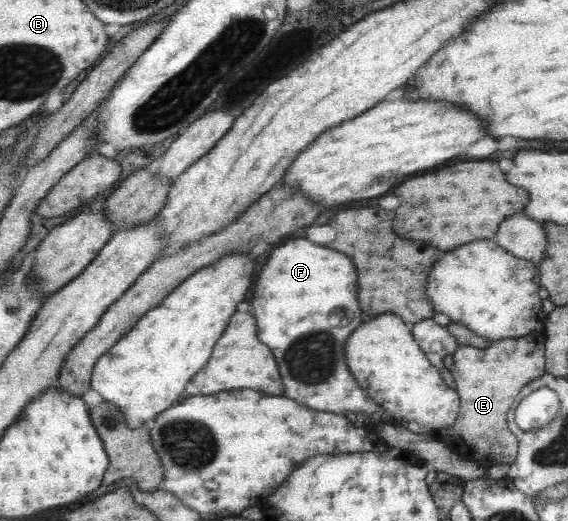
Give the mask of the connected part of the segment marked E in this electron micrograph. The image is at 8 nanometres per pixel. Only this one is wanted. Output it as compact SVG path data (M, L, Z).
M534 331L530 335L520 338L502 339L488 344L486 348L479 349L471 346L460 345L448 359L448 370L454 376L456 382L455 391L460 396L460 420L450 427L446 434L447 448L456 453L461 459L480 463L482 466L490 466L494 462L504 462L511 465L518 451L518 440L508 430L506 424L506 412L510 404L514 402L516 394L526 387L532 380L539 379L545 375L547 355L545 352L545 341L542 336L535 336Z

